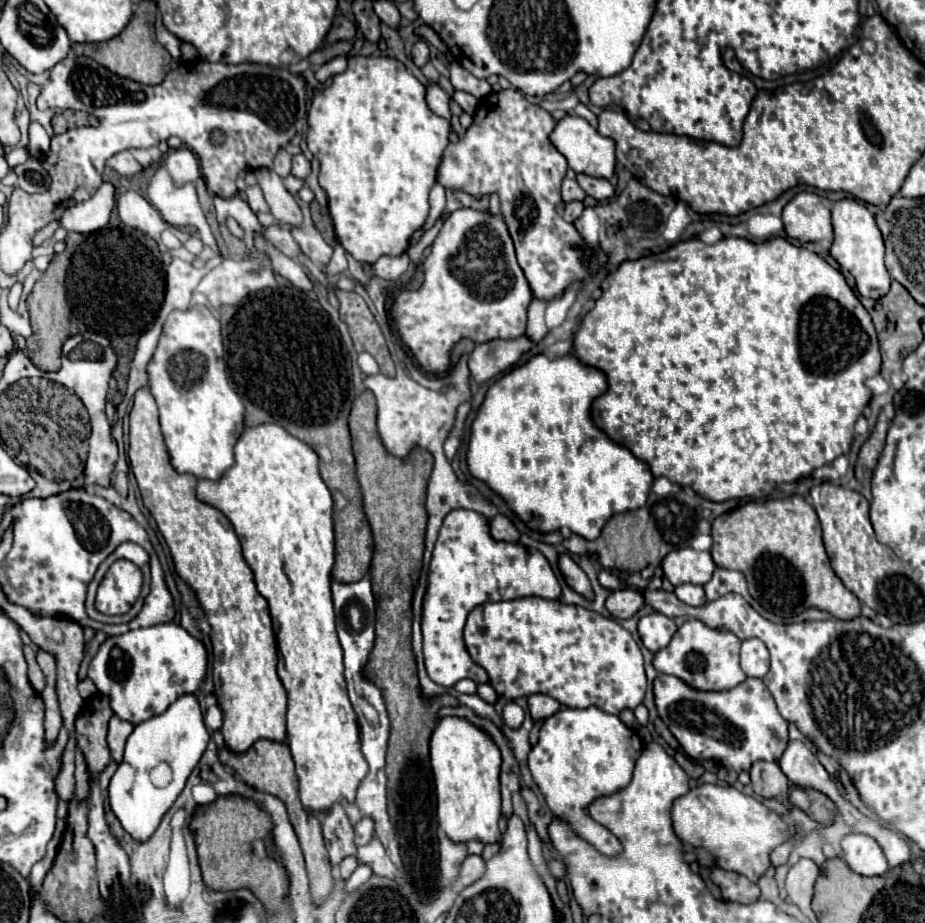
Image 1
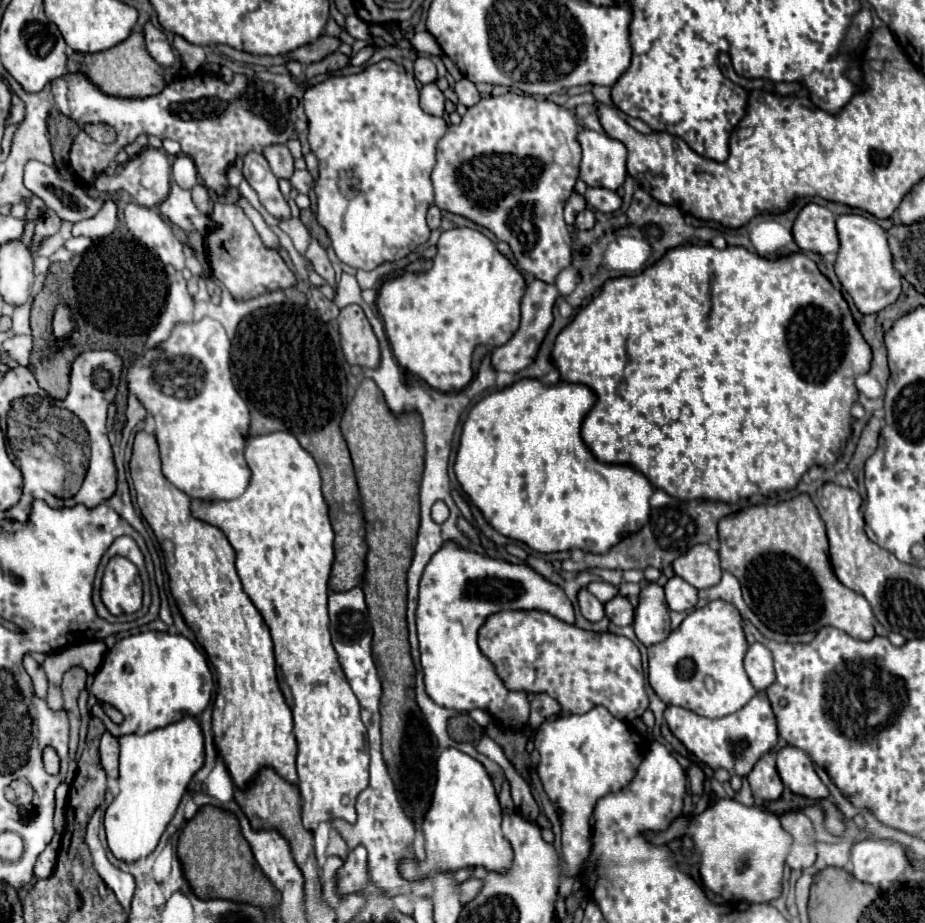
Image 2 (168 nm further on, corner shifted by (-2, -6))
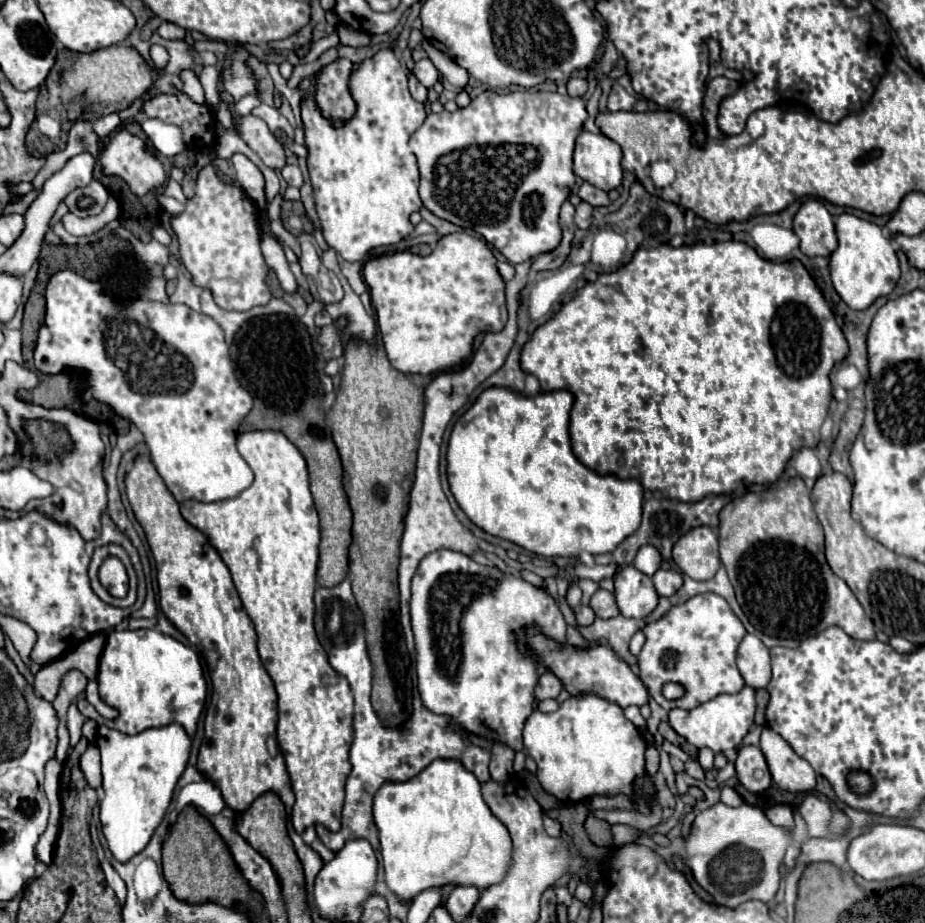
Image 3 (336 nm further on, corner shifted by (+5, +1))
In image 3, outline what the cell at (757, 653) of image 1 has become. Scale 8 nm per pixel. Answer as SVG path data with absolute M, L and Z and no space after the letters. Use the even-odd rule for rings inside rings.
M745 635L737 649L737 667L745 683L753 689L763 689L771 681L769 649L755 635Z

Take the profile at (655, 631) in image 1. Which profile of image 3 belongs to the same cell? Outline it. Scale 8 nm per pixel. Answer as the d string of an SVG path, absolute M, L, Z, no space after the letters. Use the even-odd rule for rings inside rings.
M633 565L623 567L615 575L613 595L621 615L635 619L647 617L657 607L657 599L659 599L651 579Z

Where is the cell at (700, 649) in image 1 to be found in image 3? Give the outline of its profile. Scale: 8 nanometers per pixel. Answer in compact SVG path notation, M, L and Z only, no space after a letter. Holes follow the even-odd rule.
M701 593L685 603L673 605L665 617L647 623L641 631L645 633L645 645L637 657L639 679L663 709L695 709L717 695L737 693L745 685L735 665L735 653L745 637L745 627L735 617L729 603L717 597L717 593ZM667 681L683 683L685 695L677 701L667 701L661 695L661 687Z

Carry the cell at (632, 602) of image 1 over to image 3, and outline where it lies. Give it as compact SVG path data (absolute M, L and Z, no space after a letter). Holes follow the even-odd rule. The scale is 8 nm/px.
M597 589L595 591L595 595L589 601L589 607L601 619L611 619L611 617L619 615L619 609L617 609L617 603L615 603L613 593L611 591L605 591L605 589Z

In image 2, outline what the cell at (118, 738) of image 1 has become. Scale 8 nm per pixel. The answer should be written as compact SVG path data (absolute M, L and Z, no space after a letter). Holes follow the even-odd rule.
M106 732L100 742L100 760L108 778L118 778L118 756L120 756L118 736Z

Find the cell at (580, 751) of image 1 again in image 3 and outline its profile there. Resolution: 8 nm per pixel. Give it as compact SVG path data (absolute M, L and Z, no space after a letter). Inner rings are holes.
M595 693L587 697L569 697L553 713L535 709L523 725L525 755L537 763L541 787L561 803L579 803L593 795L613 797L625 793L639 799L641 791L633 787L637 777L645 775L647 743L641 731L623 715L617 703Z

